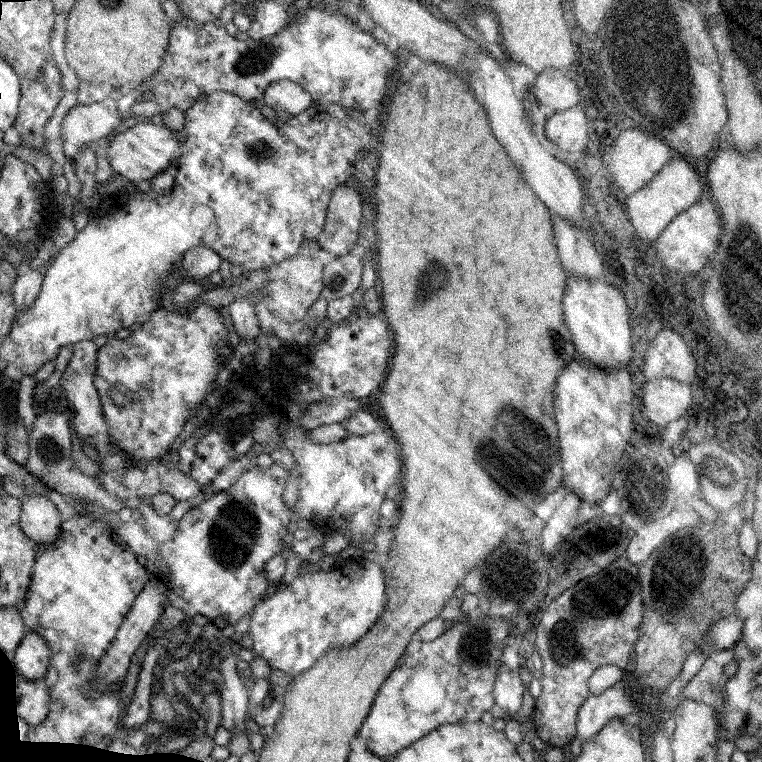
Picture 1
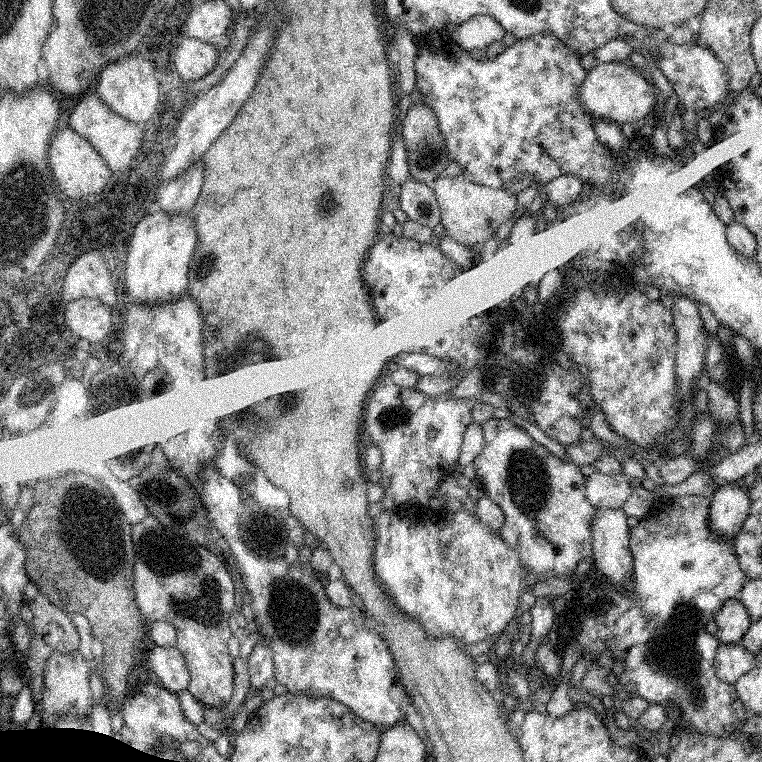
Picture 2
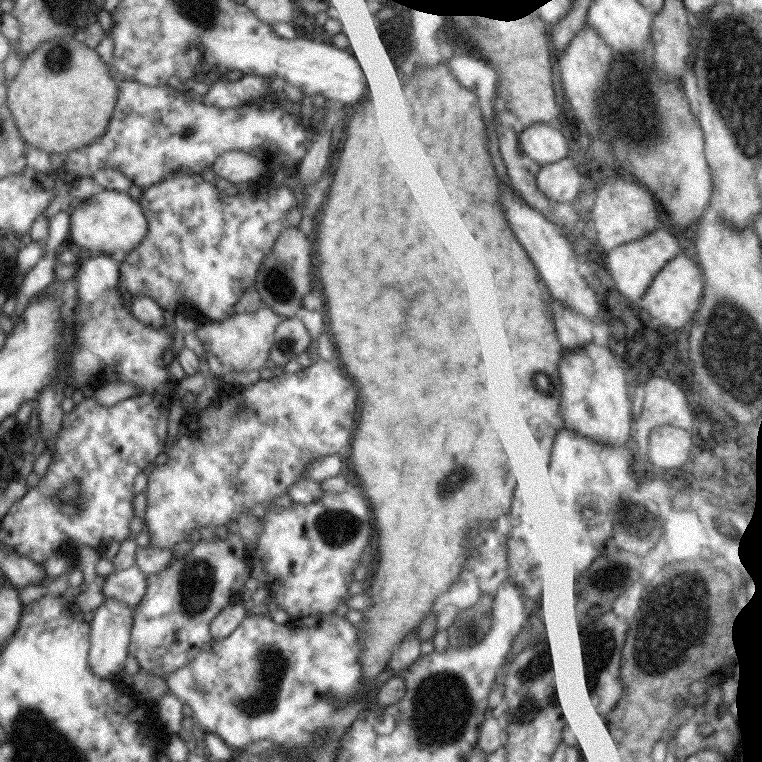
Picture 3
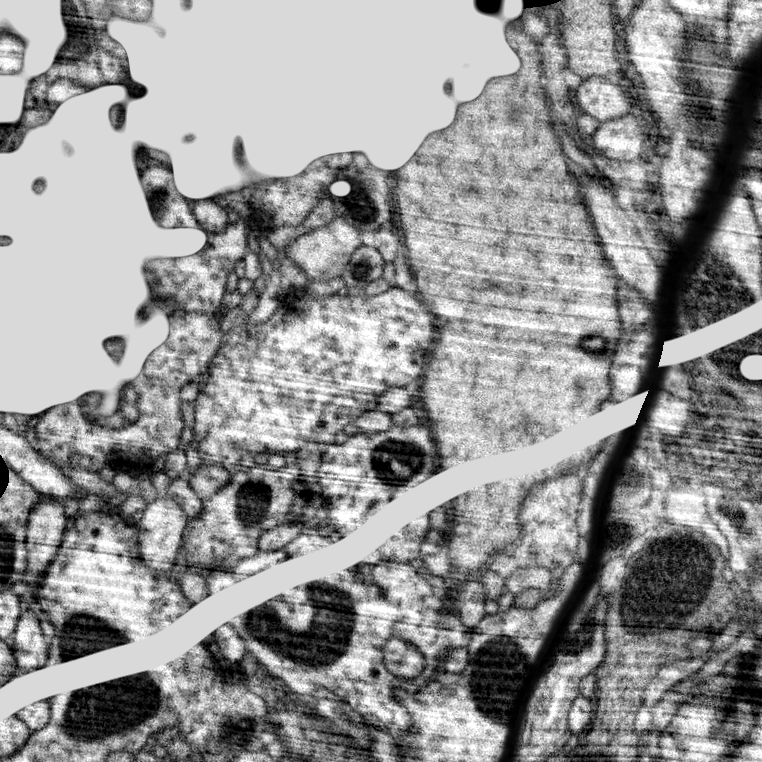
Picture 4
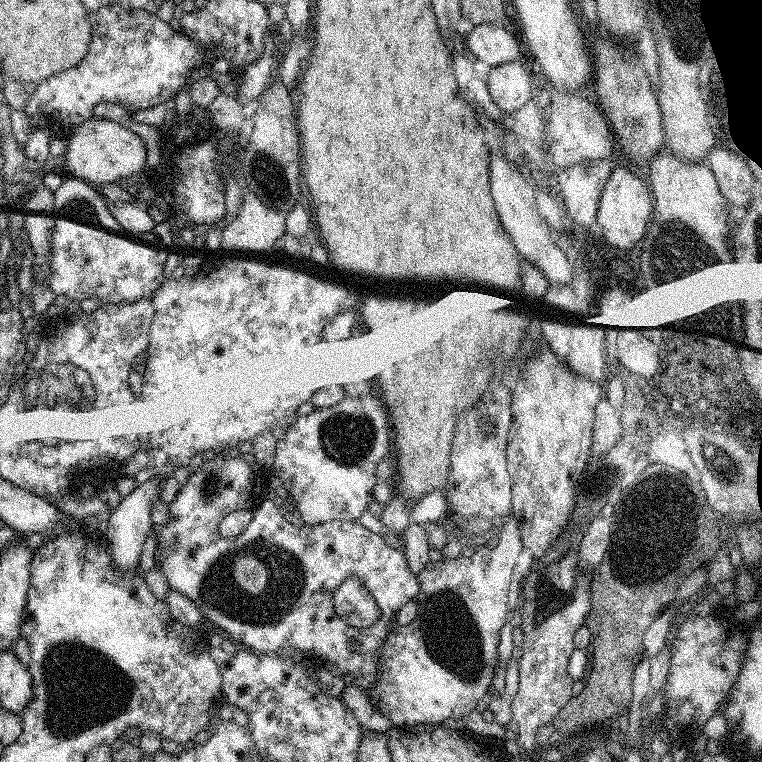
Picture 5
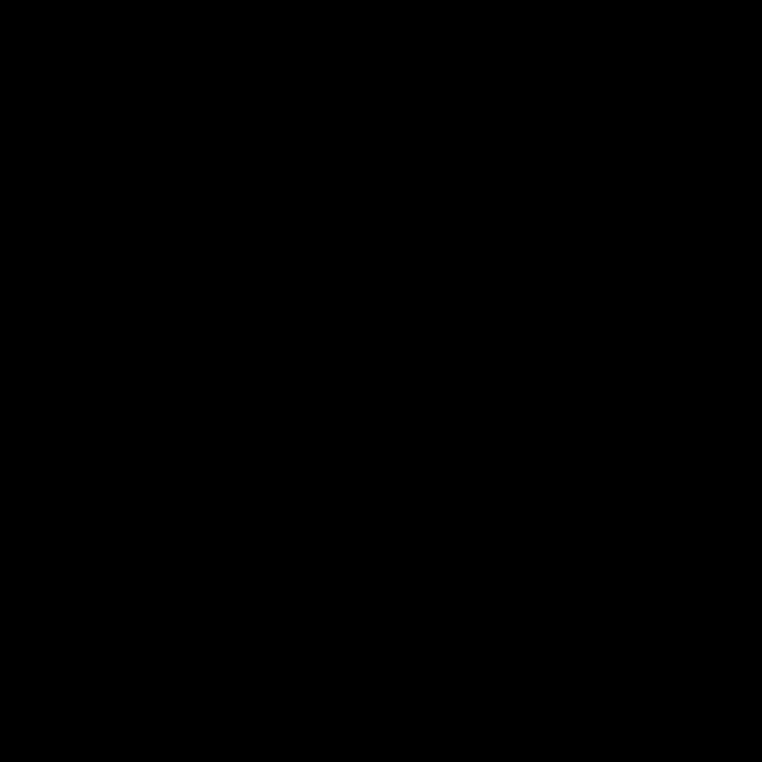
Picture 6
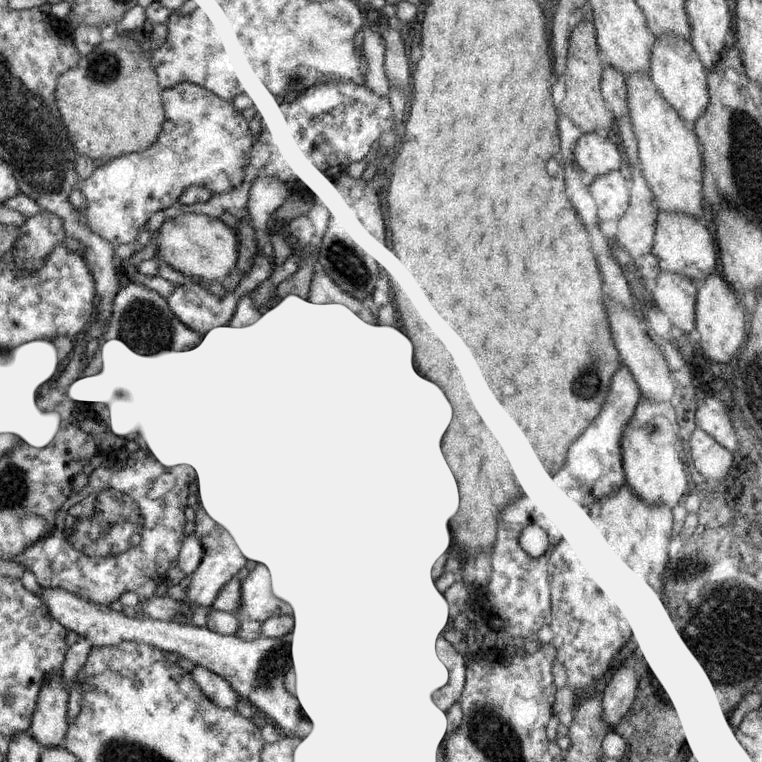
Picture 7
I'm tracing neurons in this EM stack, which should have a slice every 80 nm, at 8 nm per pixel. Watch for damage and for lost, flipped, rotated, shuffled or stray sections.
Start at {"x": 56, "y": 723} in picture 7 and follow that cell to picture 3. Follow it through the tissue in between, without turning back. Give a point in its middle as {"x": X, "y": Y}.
{"x": 2, "y": 614}

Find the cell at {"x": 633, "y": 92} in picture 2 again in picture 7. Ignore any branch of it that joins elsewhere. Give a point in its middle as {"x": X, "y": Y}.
{"x": 199, "y": 246}

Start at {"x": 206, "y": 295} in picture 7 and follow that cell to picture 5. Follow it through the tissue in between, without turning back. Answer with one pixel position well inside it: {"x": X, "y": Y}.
{"x": 132, "y": 217}

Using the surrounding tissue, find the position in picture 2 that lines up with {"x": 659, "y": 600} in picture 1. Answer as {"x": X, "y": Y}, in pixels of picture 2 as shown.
{"x": 110, "y": 553}

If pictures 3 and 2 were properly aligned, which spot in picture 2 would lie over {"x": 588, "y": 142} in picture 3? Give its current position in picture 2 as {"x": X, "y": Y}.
{"x": 163, "y": 23}

